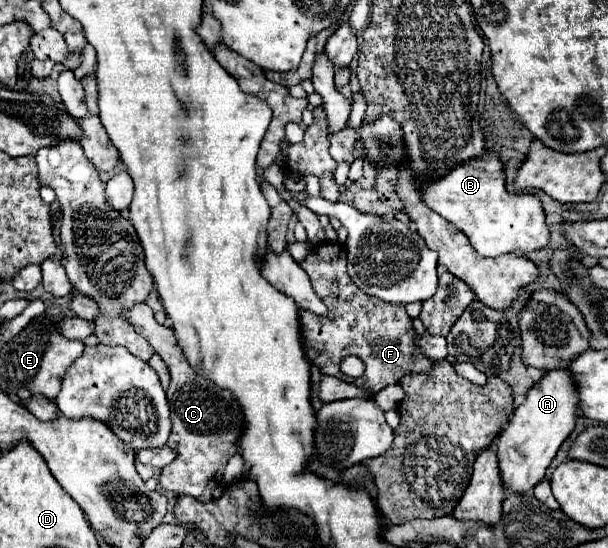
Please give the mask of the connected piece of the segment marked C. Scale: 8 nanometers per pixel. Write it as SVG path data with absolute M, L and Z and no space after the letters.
M135 303L133 307L125 309L121 315L129 323L133 323L133 327L139 335L143 335L149 341L149 345L165 361L165 365L169 367L169 373L171 373L171 387L167 391L167 399L169 399L169 407L171 407L173 431L169 435L167 445L171 449L175 449L177 457L173 463L163 467L159 485L161 485L161 489L171 491L175 495L191 495L201 503L213 501L211 493L221 483L227 461L237 453L235 441L241 433L243 413L239 413L231 393L223 393L221 389L215 389L215 385L211 385L209 381L199 377L187 365L181 349L177 347L177 341L175 341L171 329L155 321L153 311L147 303L139 303L139 305Z

